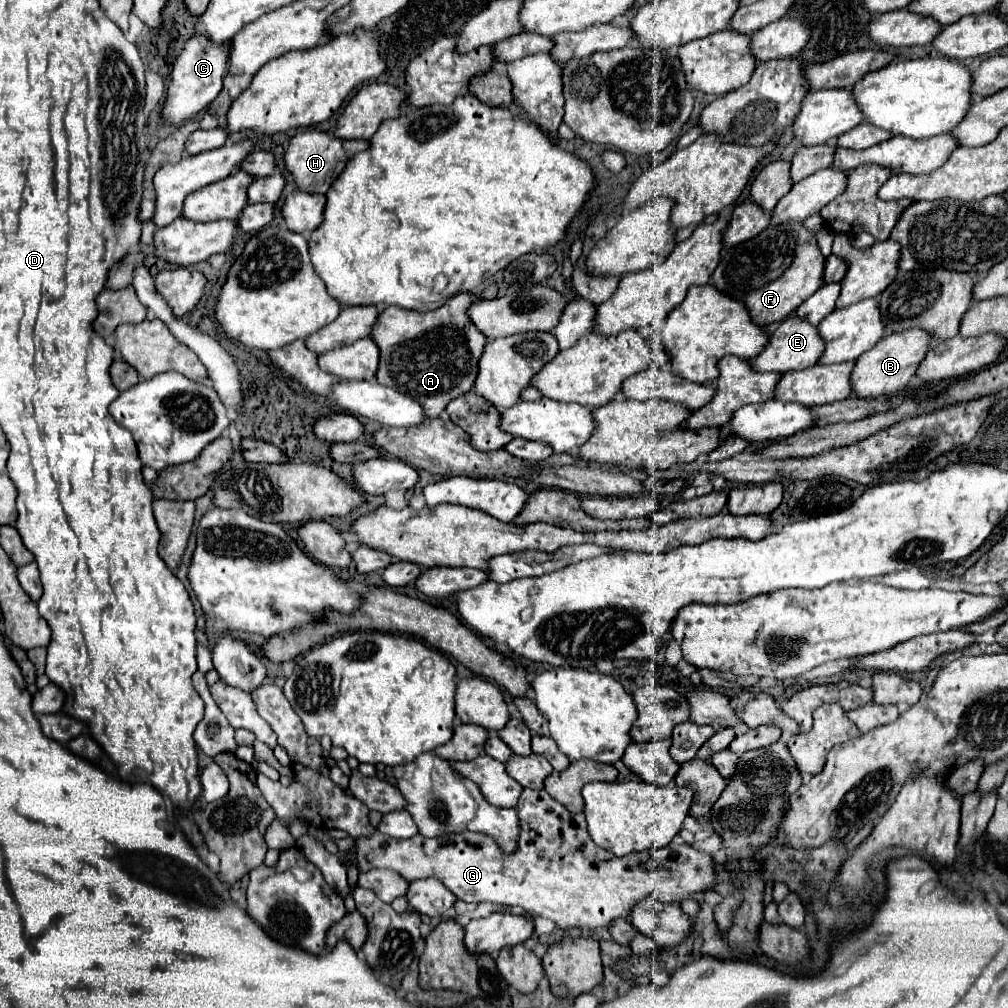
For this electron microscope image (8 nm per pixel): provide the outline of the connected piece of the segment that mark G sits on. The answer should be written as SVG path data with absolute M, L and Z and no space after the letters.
M524 789L522 797L516 805L518 817L520 817L520 841L518 841L518 851L512 855L500 853L500 847L496 841L490 837L482 837L482 833L450 833L450 835L440 835L440 837L420 837L414 835L410 839L394 839L394 837L384 837L384 833L372 833L372 837L358 839L356 847L348 851L352 859L356 859L360 871L368 869L392 869L400 873L408 881L416 879L426 879L426 877L436 877L440 879L460 901L468 903L482 903L490 901L498 907L522 907L524 911L534 913L536 917L548 917L552 919L558 927L570 929L570 927L608 927L612 919L616 917L628 917L632 905L636 901L642 901L648 897L654 887L662 887L662 901L666 903L678 903L694 893L704 893L708 887L714 885L714 855L710 853L700 853L692 849L690 845L682 843L670 843L662 849L646 849L640 853L628 853L624 857L616 857L604 849L600 849L586 831L584 825L584 815L582 813L570 813L554 801L544 789L532 791Z

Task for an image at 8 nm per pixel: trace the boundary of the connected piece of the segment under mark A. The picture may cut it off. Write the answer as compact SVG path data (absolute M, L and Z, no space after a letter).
M490 285L480 293L460 293L436 311L408 311L400 307L386 307L372 331L372 339L380 347L378 383L416 397L416 401L428 409L428 417L440 417L448 401L468 393L474 387L478 361L488 341L474 327L466 311L472 301L494 299L496 293L496 285Z

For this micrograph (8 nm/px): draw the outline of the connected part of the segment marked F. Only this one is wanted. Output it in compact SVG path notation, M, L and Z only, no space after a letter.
M786 221L728 249L712 273L712 285L734 299L742 299L756 323L770 325L792 315L824 285L824 263L826 257L816 245L816 235L798 221Z

